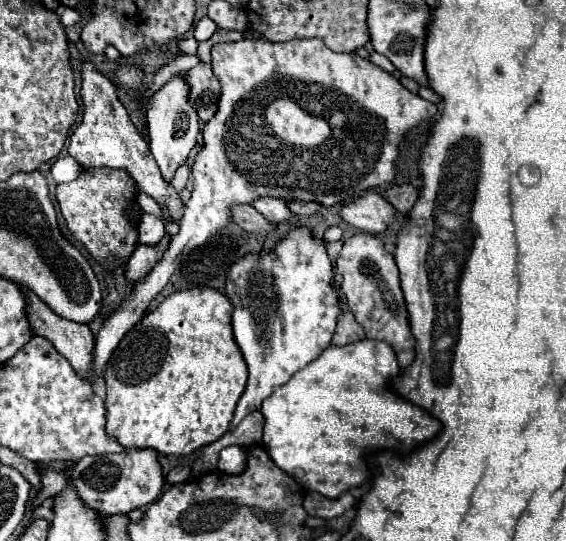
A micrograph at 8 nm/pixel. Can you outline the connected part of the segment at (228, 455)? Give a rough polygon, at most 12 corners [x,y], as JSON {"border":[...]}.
{"border":[[242,446],[222,448],[218,468],[240,474],[246,468]]}

